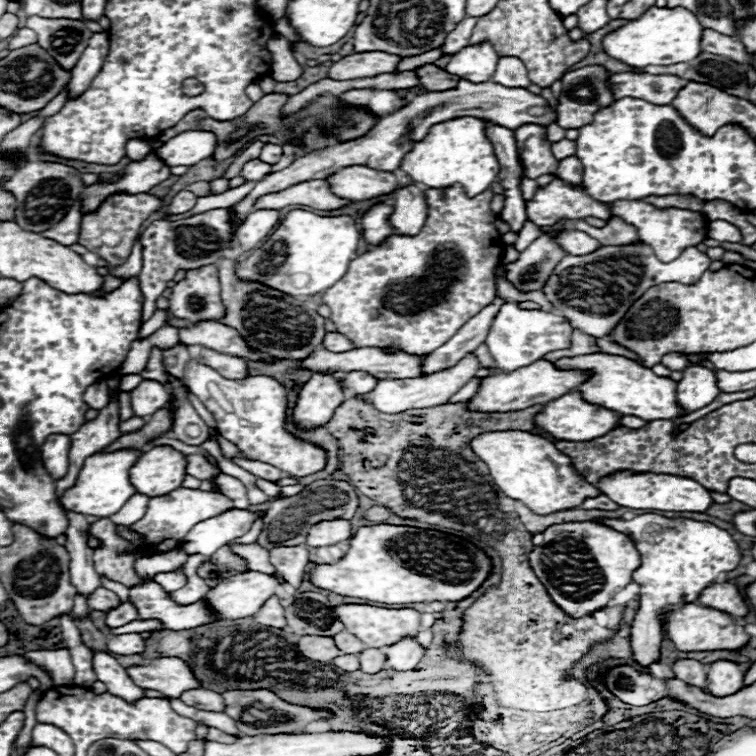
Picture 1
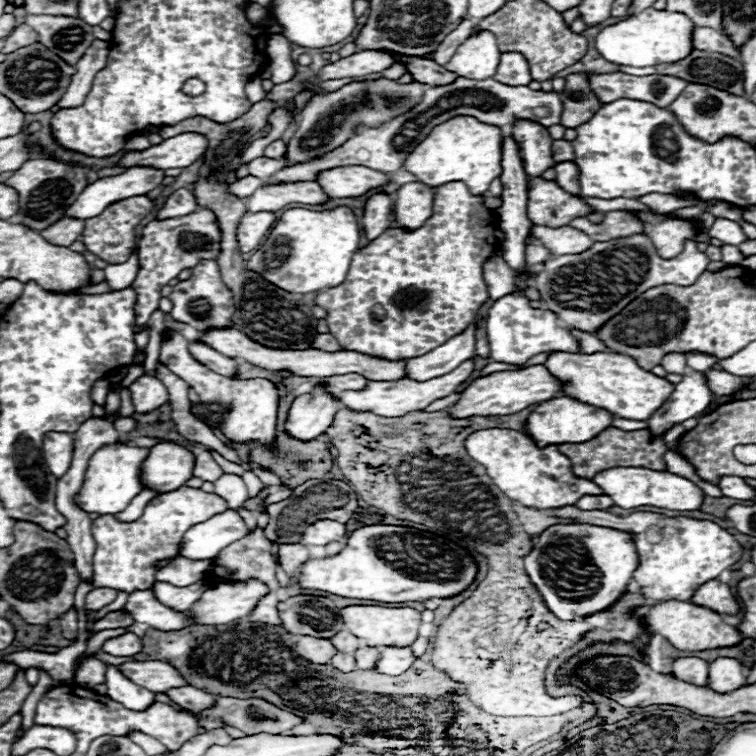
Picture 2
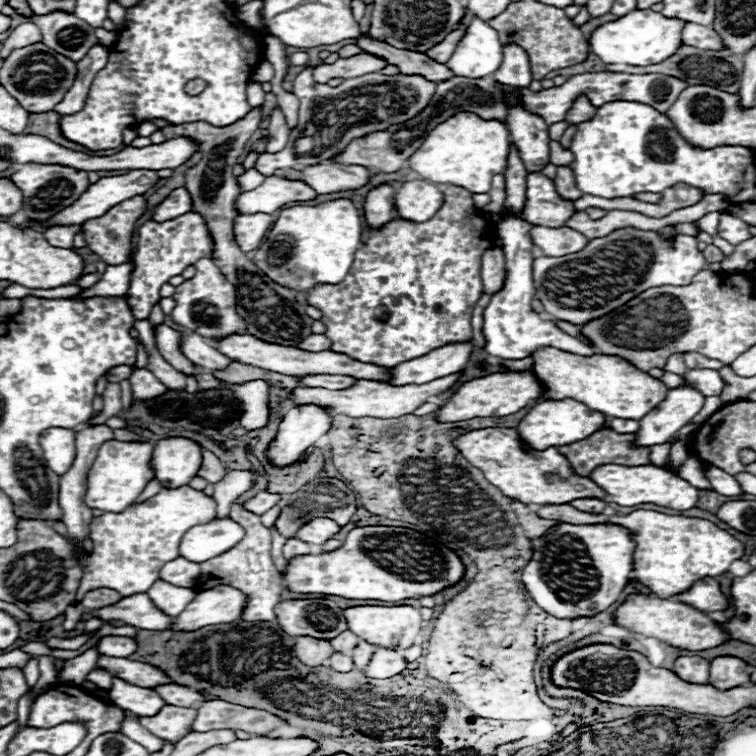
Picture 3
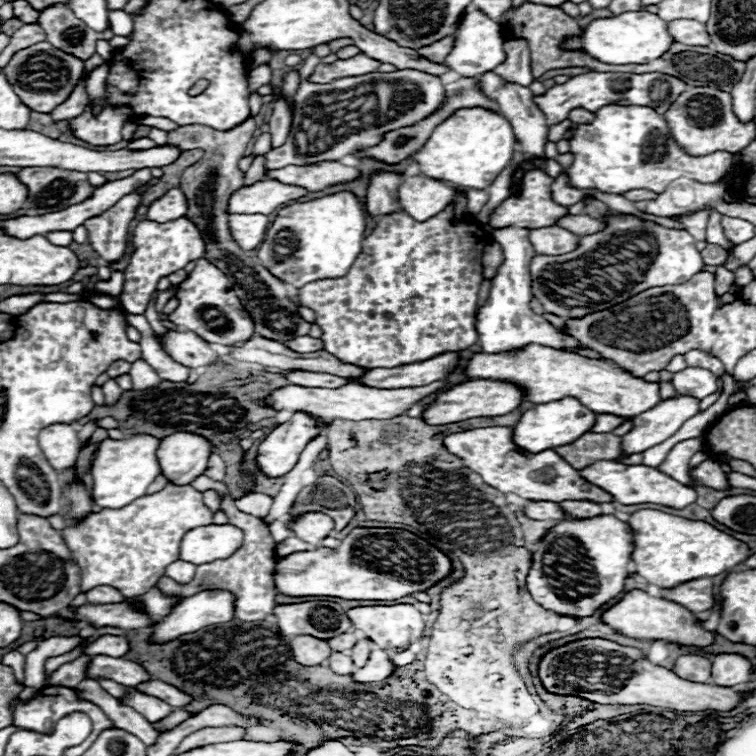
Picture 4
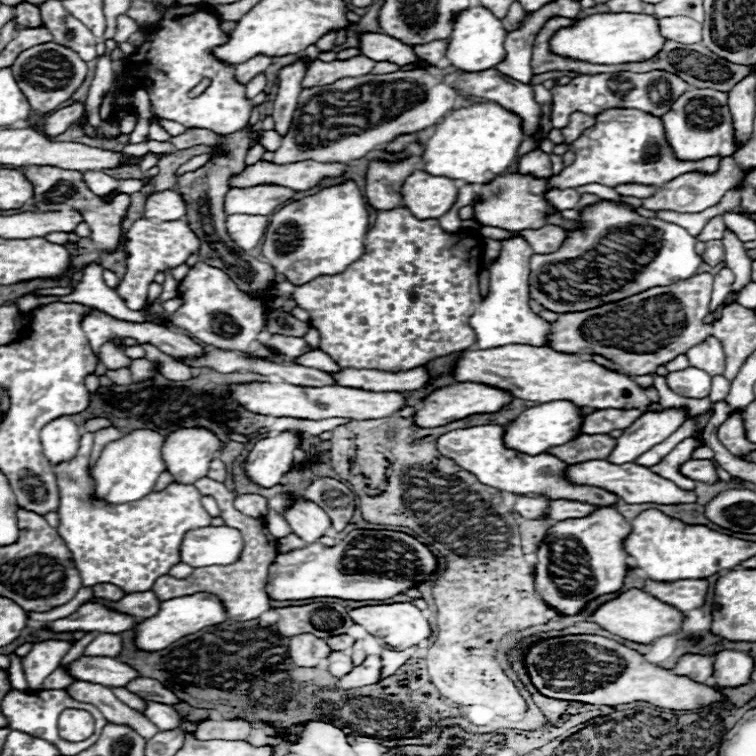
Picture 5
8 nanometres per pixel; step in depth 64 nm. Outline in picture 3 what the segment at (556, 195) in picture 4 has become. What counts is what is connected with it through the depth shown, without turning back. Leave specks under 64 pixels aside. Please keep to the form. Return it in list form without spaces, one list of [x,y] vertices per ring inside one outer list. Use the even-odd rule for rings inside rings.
[[[558,166],[556,172],[558,174],[554,178],[554,186],[560,192],[560,196],[568,198],[568,200],[578,200],[582,196],[582,192],[576,186],[576,178],[574,178],[572,168],[570,166]]]

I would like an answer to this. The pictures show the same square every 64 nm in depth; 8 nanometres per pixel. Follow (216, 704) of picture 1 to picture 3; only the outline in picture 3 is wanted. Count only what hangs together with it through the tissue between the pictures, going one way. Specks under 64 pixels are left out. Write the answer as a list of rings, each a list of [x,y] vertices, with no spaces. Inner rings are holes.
[[[168,684],[168,686],[158,686],[156,692],[160,698],[164,698],[166,704],[180,706],[180,708],[192,708],[198,702],[204,702],[204,694],[198,694],[196,690],[188,686],[178,686],[178,684]]]

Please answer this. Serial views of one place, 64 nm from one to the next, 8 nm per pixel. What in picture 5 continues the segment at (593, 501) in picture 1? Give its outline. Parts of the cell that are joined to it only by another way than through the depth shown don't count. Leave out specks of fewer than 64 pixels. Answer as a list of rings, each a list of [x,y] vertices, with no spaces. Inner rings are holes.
[[[560,500],[560,502],[550,502],[550,512],[548,518],[554,520],[566,520],[566,518],[584,518],[592,512],[596,512],[598,506],[588,506],[586,502],[568,502],[568,500]]]

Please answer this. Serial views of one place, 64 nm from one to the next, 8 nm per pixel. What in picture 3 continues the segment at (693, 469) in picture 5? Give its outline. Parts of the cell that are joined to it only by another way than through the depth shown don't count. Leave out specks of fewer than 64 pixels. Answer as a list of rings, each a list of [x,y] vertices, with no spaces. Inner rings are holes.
[[[706,468],[704,474],[710,480],[714,492],[724,494],[724,496],[742,496],[744,494],[744,490],[738,484],[738,480],[734,476],[730,476],[730,474],[726,474],[724,470],[720,470],[720,468]]]

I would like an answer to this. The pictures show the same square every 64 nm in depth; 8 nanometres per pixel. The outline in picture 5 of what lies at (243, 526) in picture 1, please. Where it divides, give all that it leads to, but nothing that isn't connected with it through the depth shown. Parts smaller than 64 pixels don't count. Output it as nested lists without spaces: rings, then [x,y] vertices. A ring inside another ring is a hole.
[[[206,526],[190,530],[180,546],[182,562],[202,568],[212,564],[232,564],[242,552],[242,534],[230,526]]]

